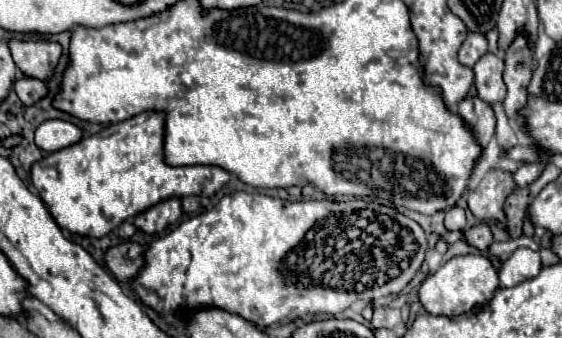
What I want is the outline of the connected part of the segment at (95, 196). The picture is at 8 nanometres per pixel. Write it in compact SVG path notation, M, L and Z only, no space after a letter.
M146 111L108 125L96 135L54 151L30 169L30 181L60 229L86 237L104 237L124 219L162 199L186 195L214 195L228 183L230 173L220 167L170 167L164 163L164 113Z

